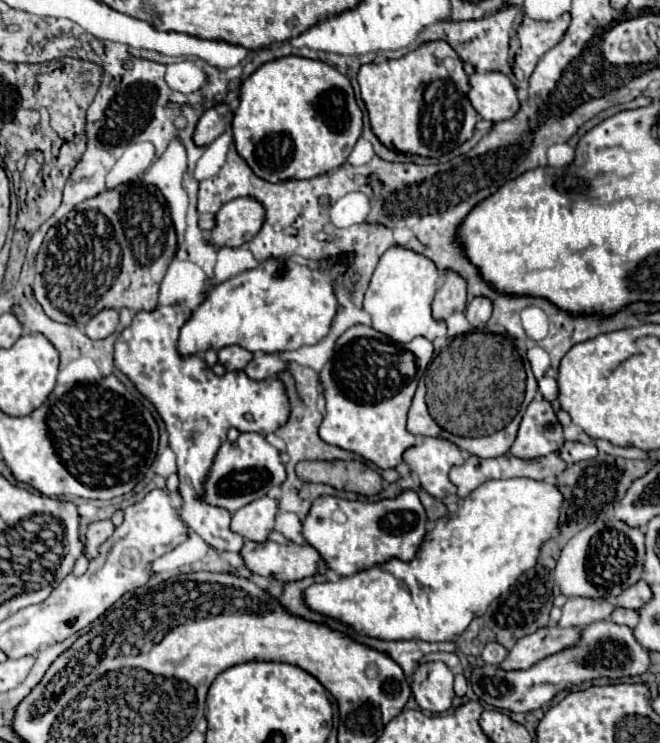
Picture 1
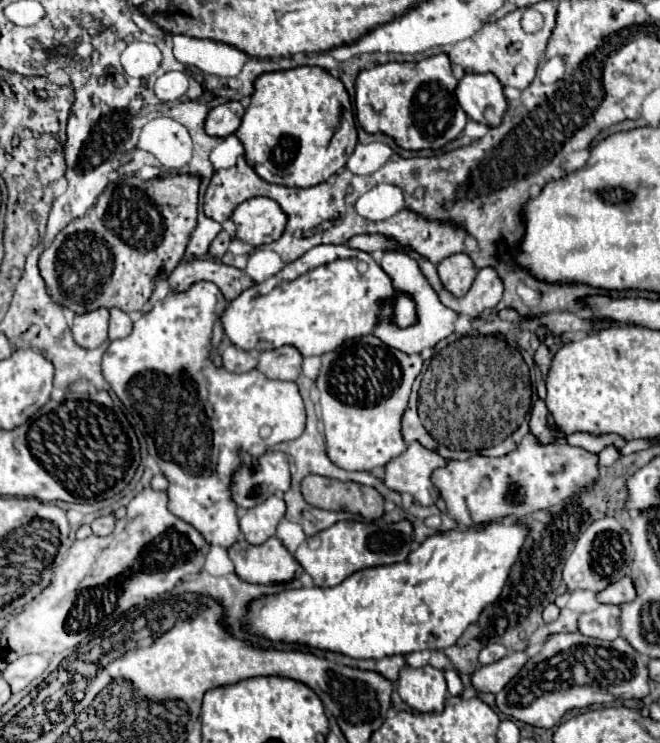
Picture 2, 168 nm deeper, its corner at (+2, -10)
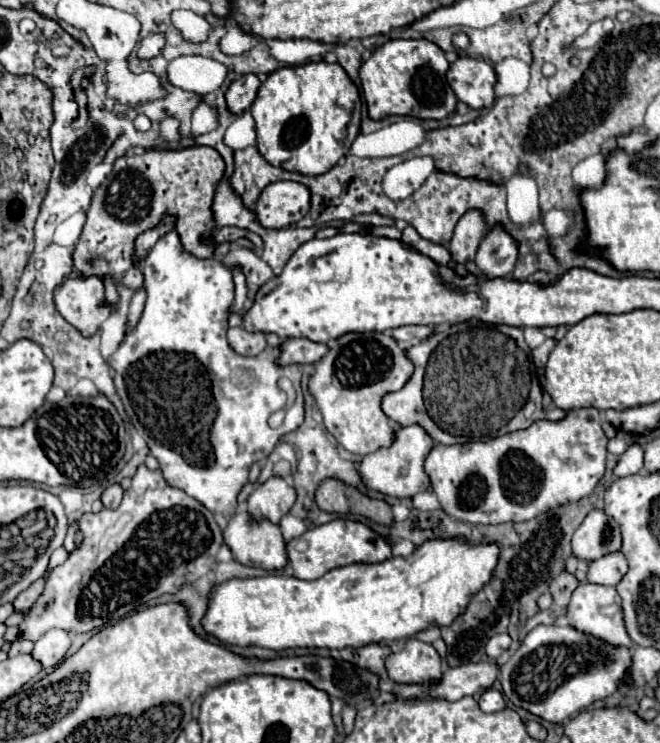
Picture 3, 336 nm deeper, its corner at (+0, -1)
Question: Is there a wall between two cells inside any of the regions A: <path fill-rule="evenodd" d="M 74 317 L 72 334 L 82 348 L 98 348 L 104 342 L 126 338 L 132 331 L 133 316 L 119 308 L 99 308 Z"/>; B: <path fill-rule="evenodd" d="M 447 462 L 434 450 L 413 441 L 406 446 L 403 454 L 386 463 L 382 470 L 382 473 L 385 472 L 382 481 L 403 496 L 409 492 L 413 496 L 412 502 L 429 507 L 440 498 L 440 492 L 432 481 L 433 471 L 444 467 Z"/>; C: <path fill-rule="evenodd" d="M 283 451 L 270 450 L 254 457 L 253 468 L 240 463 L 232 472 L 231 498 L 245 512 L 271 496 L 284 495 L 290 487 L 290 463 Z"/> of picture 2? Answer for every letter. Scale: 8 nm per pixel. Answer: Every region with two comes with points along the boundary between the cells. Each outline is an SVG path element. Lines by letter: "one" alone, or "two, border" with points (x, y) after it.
A: two, border (110, 310), (107, 329), (108, 340)
B: one
C: one

